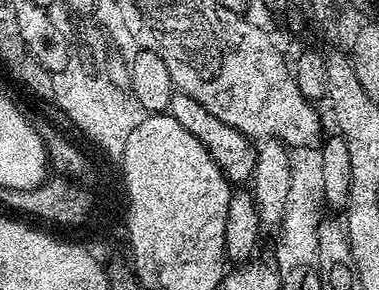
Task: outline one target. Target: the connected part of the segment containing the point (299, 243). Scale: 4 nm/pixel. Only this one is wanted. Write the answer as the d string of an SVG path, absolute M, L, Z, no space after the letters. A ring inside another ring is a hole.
M320 147L299 148L290 154L291 189L285 202L285 217L281 221L279 234L281 240L277 243L278 272L284 273L296 267L307 267L316 264L319 244L319 227L323 220L323 153Z

